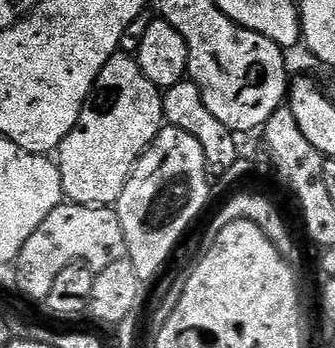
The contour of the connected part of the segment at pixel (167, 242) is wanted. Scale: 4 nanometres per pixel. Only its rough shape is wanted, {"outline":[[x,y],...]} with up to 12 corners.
{"outline":[[163,127],[116,212],[143,283],[210,197],[200,143]]}

